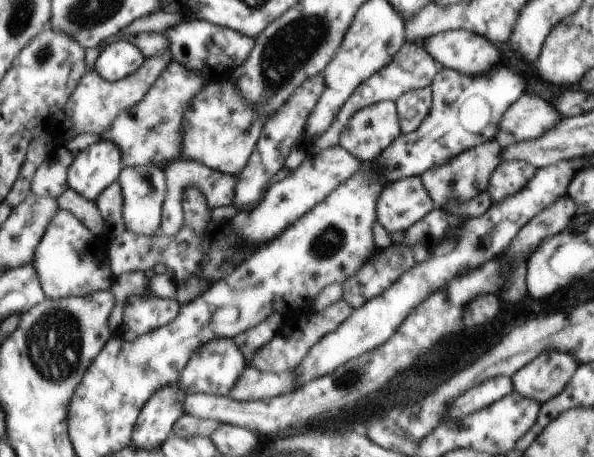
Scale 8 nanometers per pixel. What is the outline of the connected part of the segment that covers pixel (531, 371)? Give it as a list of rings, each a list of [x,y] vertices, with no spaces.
[[[550,352],[546,356],[538,356],[534,364],[526,364],[526,368],[521,368],[511,378],[514,380],[515,392],[541,405],[558,396],[574,372],[576,362],[572,356]]]

